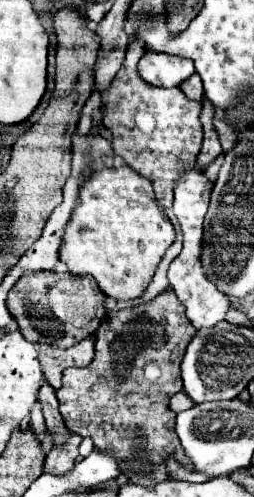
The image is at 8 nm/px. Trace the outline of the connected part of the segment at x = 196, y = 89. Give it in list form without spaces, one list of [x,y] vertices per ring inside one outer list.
[[[193,73],[187,81],[183,81],[179,85],[183,89],[183,93],[193,99],[193,101],[203,101],[203,83],[201,83],[201,77],[197,73]]]

